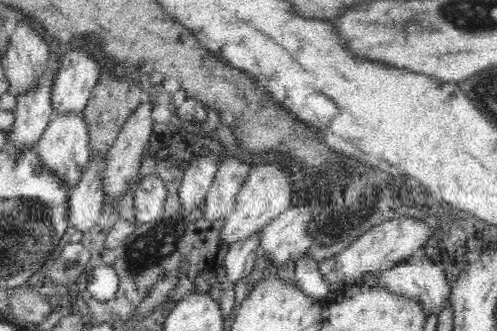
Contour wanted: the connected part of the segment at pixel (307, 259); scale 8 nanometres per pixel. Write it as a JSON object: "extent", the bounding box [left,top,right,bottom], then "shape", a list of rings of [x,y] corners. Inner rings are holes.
{"extent":[295,253,331,299],"shape":[[[303,253],[298,260],[295,261],[295,280],[297,286],[303,288],[305,292],[313,294],[315,298],[323,299],[330,291],[331,284],[319,271],[317,260],[309,254]]]}

